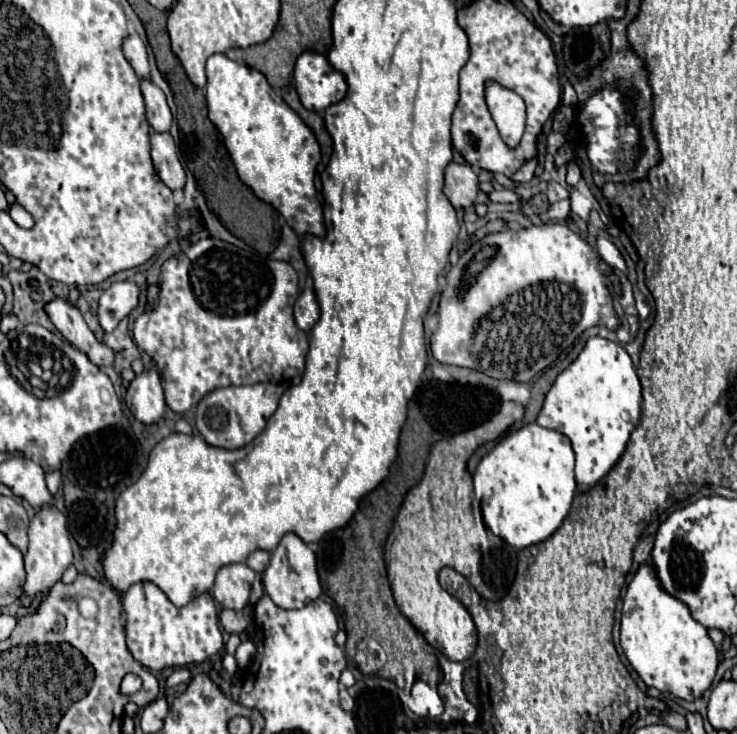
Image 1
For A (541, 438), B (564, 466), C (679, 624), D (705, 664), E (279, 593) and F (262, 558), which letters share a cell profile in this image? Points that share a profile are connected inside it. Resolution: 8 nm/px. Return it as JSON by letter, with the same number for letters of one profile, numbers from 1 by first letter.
{"A":1,"B":1,"C":2,"D":2,"E":3,"F":4}

